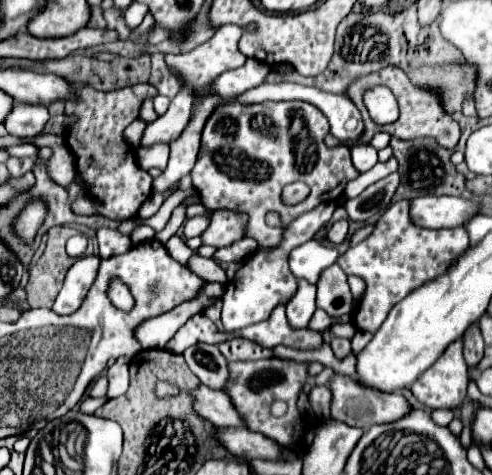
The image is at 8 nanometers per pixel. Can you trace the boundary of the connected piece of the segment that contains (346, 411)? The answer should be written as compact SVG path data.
M334 374L330 380L330 388L332 388L332 418L346 422L350 426L358 426L362 430L366 430L374 424L396 422L412 412L410 402L400 392L394 396L382 396L382 392L378 392L374 388L362 388L362 384L354 384L352 376Z

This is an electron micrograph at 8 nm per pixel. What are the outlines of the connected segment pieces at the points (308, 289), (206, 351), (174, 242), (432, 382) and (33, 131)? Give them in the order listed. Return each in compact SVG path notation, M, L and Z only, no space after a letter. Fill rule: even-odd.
M298 280L298 288L294 296L286 302L286 314L294 328L308 326L312 314L316 310L316 286L308 280Z
M194 344L184 352L186 364L200 378L200 382L212 390L222 390L228 384L228 362L216 344Z
M172 236L172 238L166 242L166 250L168 250L170 256L174 256L174 260L178 260L182 266L188 266L190 258L194 256L194 250L190 250L190 248L184 244L184 238L180 238L180 236Z
M458 338L454 344L450 344L450 348L446 348L446 352L438 358L438 364L432 364L412 386L410 392L414 394L414 398L420 404L426 404L428 408L458 408L464 400L466 400L466 376L470 382L470 374L468 374L468 366L464 362L462 356L462 340Z
M18 104L14 112L6 118L6 130L12 136L26 138L26 136L36 136L44 124L50 120L48 108L46 106L32 106L32 104Z

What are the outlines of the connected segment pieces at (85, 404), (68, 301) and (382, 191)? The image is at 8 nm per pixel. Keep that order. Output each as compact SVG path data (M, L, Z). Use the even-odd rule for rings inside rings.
M86 396L86 398L80 402L80 410L88 412L88 414L94 414L104 402L106 402L106 398L92 398L92 396Z
M80 256L68 270L68 276L64 280L64 286L52 306L56 314L72 314L82 304L90 284L96 280L100 268L100 256Z
M394 172L394 174L388 174L386 178L374 182L372 186L368 186L360 196L348 200L344 204L344 208L348 210L350 220L356 220L356 222L374 220L376 214L390 204L398 186L400 186L400 174Z

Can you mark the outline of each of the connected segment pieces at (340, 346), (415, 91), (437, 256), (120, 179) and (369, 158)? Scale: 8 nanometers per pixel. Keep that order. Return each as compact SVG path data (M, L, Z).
M334 338L332 340L332 350L338 358L346 358L348 354L352 354L352 344L346 338Z
M384 68L382 72L376 72L376 74L370 74L364 78L364 84L366 86L358 86L352 84L348 88L348 94L364 94L368 88L380 84L380 86L386 86L392 90L392 94L396 96L399 106L399 118L394 122L394 124L376 124L374 120L364 120L366 124L366 134L364 134L364 144L370 142L370 138L376 134L376 130L384 130L388 134L394 134L398 138L418 138L418 136L434 136L440 144L444 144L444 148L450 148L454 150L454 146L458 144L460 139L461 130L458 128L456 122L445 122L444 117L447 116L442 109L440 98L438 94L433 91L426 89L419 89L414 84L408 80L408 76L400 70L400 68Z
M408 200L394 202L378 218L376 228L370 236L358 246L346 250L338 258L338 264L346 274L358 274L366 282L366 290L354 308L352 324L358 330L376 332L394 304L398 304L402 298L406 298L410 292L424 286L426 282L444 276L452 266L452 262L458 260L458 254L464 254L466 250L468 240L462 228L452 230L418 228L416 224L412 224L408 216Z
M136 84L114 92L100 92L84 86L80 90L80 98L66 104L66 114L78 116L74 130L66 136L66 142L76 154L76 166L90 196L100 202L100 206L92 206L88 198L80 198L72 204L76 214L104 214L112 220L130 220L152 194L152 176L136 164L134 148L122 136L122 130L138 118L140 104L148 96L156 96L156 88L150 84Z
M354 146L352 148L352 162L360 172L366 172L378 162L378 154L372 146Z

